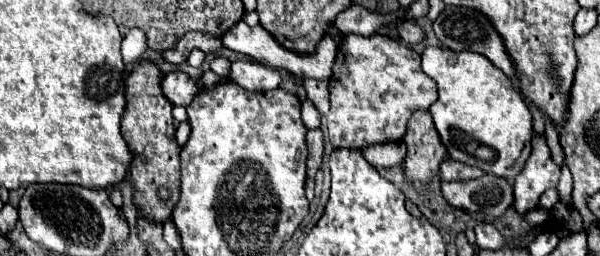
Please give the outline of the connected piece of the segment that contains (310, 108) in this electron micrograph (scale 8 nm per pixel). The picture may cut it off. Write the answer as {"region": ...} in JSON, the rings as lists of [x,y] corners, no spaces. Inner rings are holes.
{"region":[[[304,100],[304,104],[302,104],[302,120],[304,120],[304,124],[308,128],[320,128],[322,116],[318,116],[318,110],[312,104],[312,100]]]}

